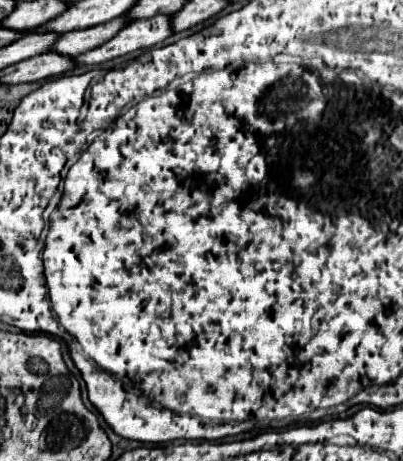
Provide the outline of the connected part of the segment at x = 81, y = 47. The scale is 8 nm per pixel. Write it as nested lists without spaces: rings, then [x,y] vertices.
[[[117,17],[117,19],[111,19],[109,23],[103,23],[103,25],[97,25],[97,27],[89,27],[89,29],[59,35],[59,39],[51,45],[51,51],[59,53],[59,55],[67,55],[67,57],[81,55],[81,53],[109,41],[125,25],[127,25],[125,17]]]

